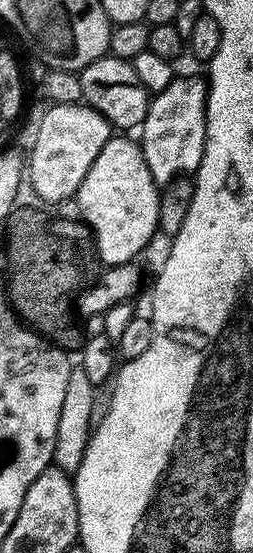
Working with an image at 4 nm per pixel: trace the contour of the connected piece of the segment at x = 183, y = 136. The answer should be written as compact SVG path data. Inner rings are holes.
M186 75L183 79L182 76L175 77L168 89L157 92L151 98L150 108L140 128L140 146L155 183L165 185L197 172L206 144L207 86L205 78L197 79L194 75Z

